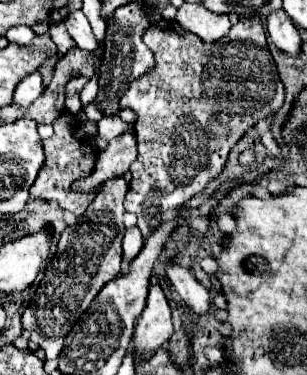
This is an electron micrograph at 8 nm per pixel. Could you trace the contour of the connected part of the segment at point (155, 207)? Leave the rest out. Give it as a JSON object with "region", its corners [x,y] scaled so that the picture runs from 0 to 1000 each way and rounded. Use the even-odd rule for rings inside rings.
{"region":[[[844,45],[785,51],[726,104],[687,120],[596,77],[577,56],[511,56],[472,83],[466,115],[498,136],[505,173],[485,195],[420,227],[388,275],[394,291],[427,285],[446,301],[440,360],[453,413],[446,429],[427,435],[433,477],[407,531],[407,557],[446,573],[446,605],[459,611],[466,637],[524,600],[544,563],[590,552],[629,520],[655,515],[668,493],[726,456],[739,413],[779,371],[831,339],[844,317],[863,317],[922,280],[928,227],[915,227],[902,173],[870,125],[857,61],[837,51]]]}

